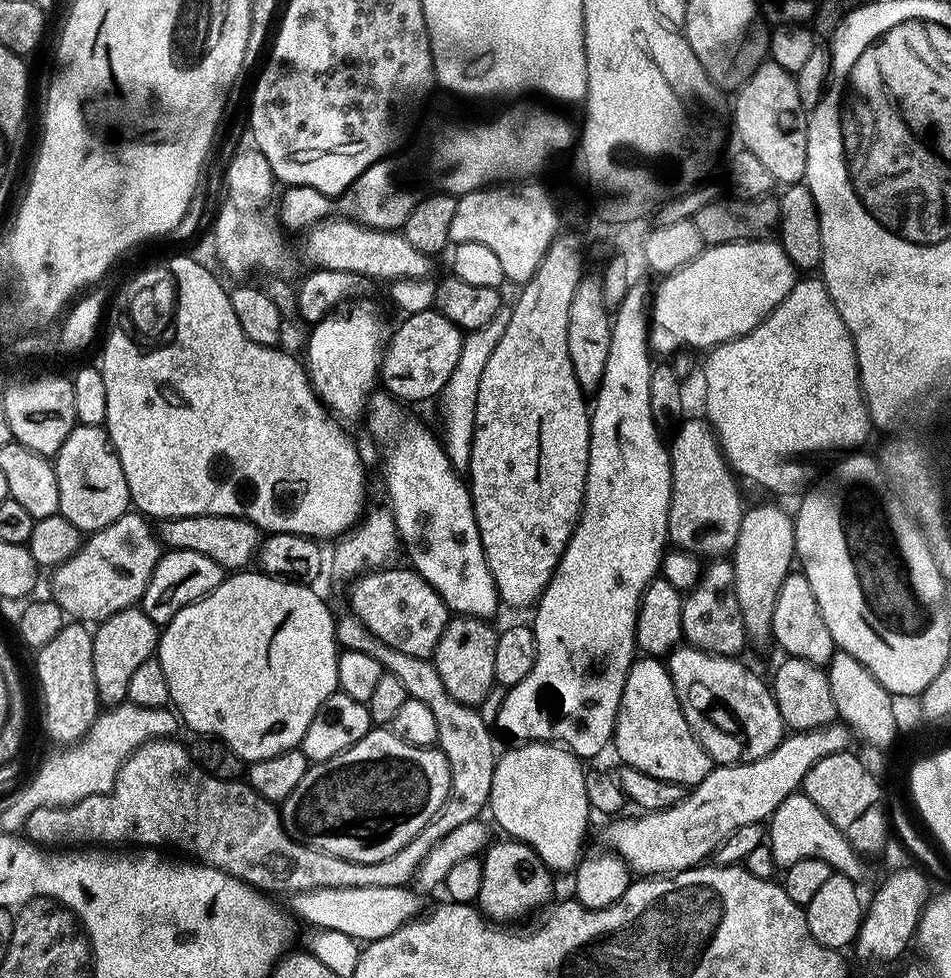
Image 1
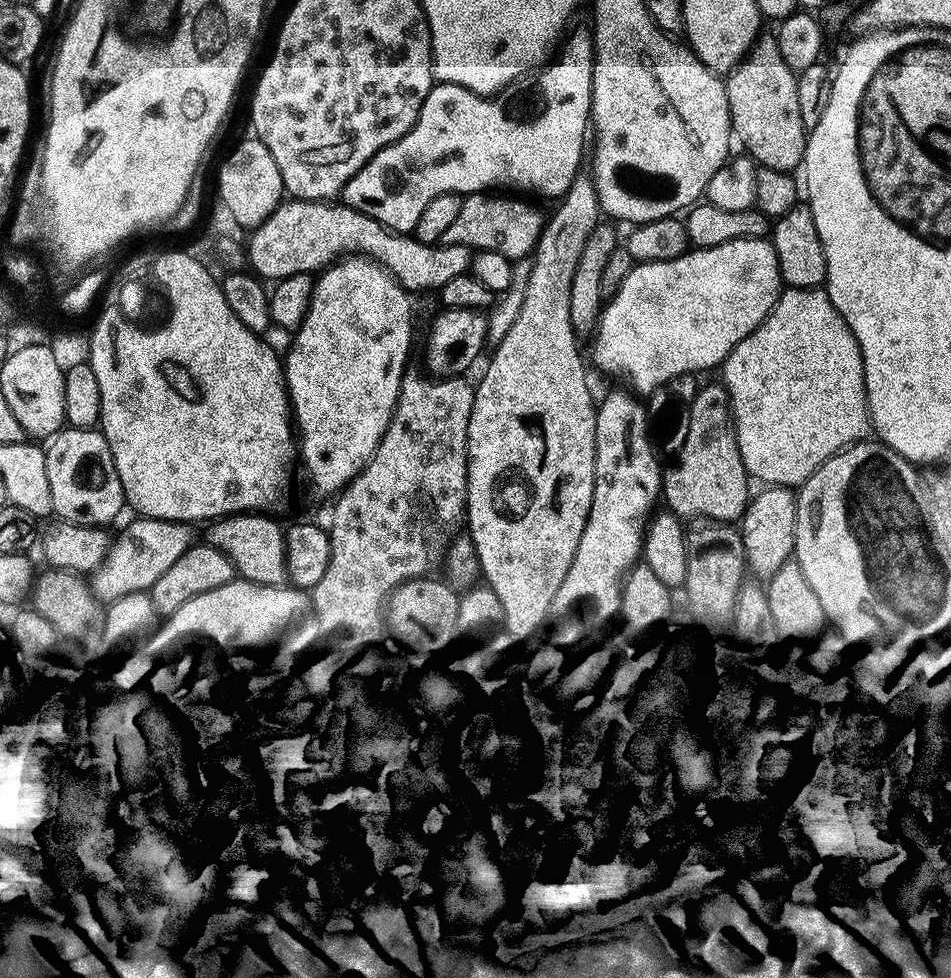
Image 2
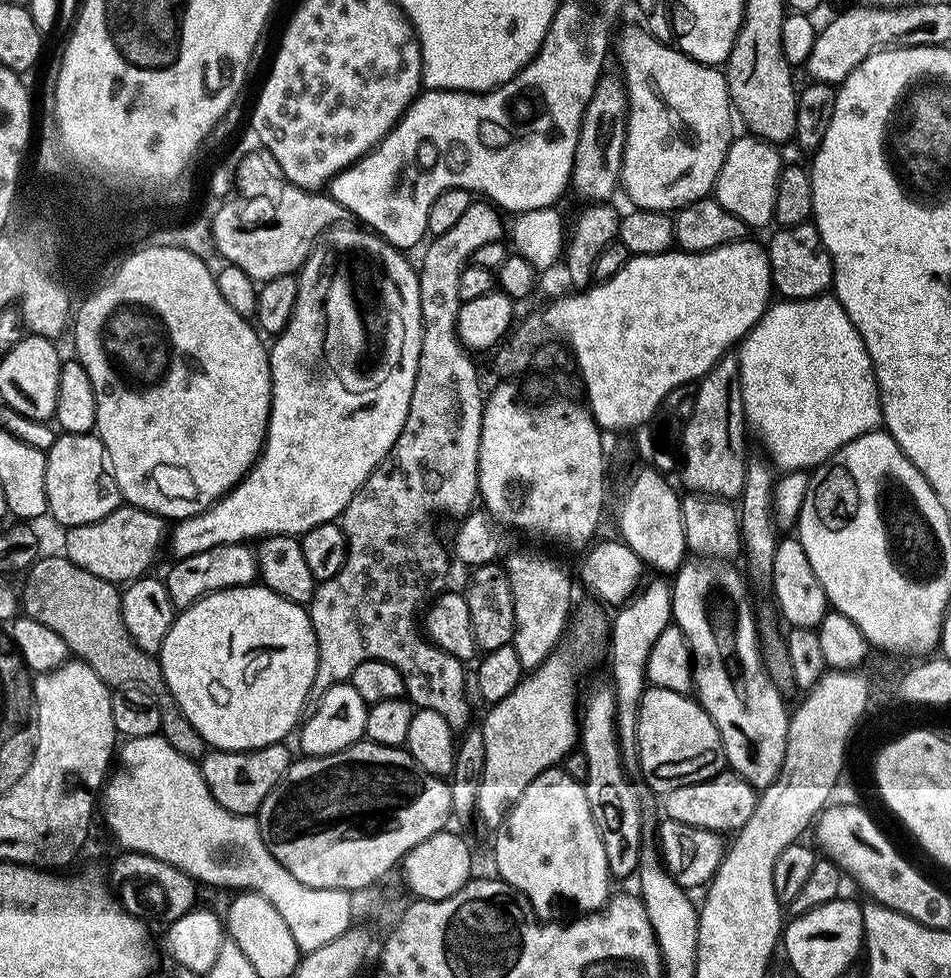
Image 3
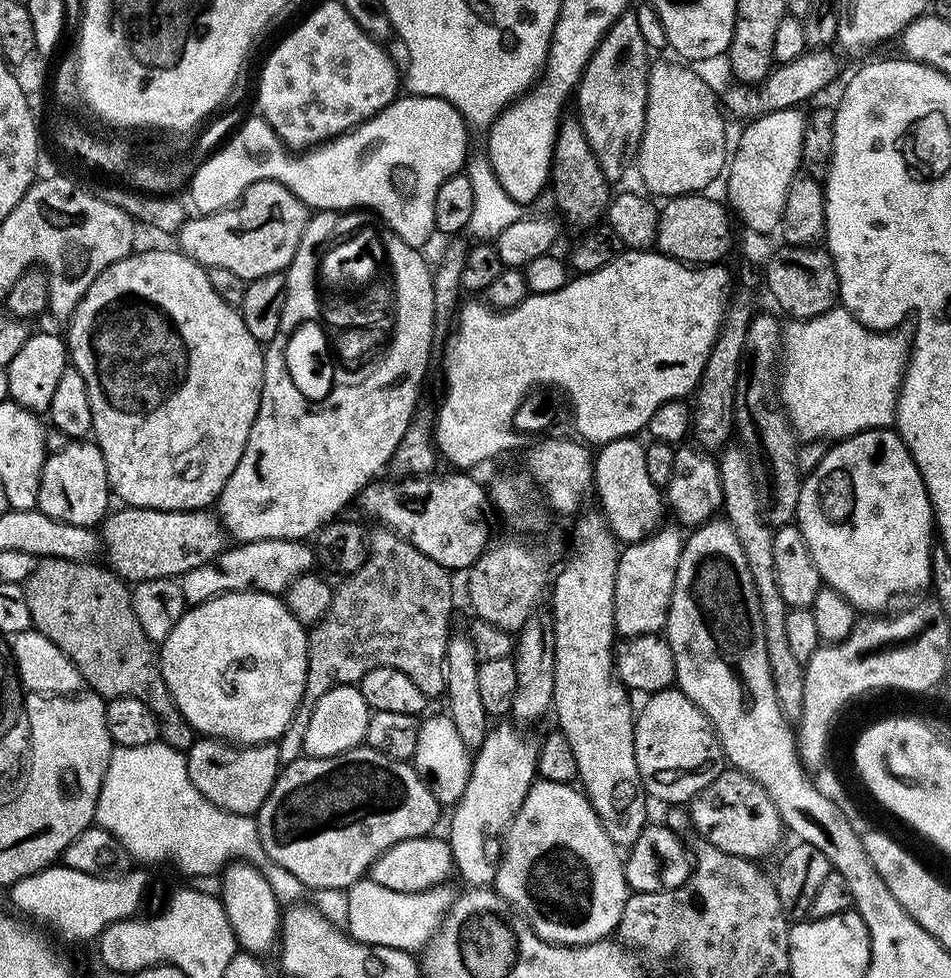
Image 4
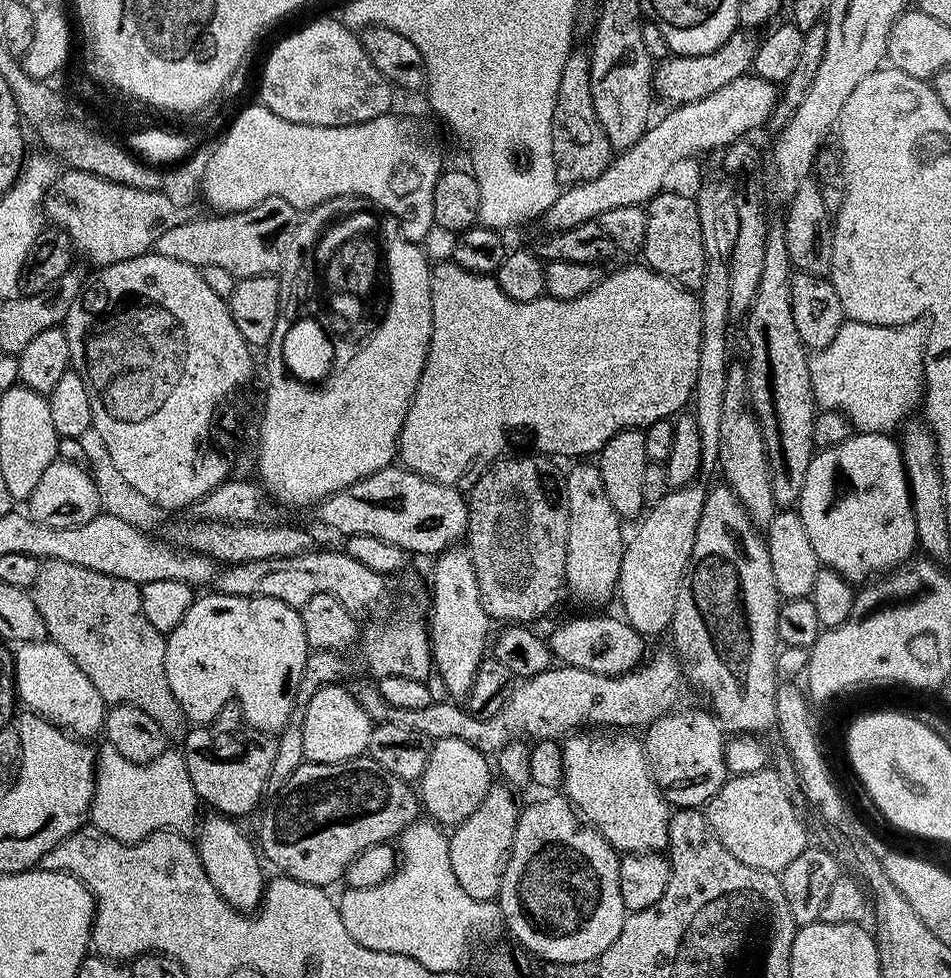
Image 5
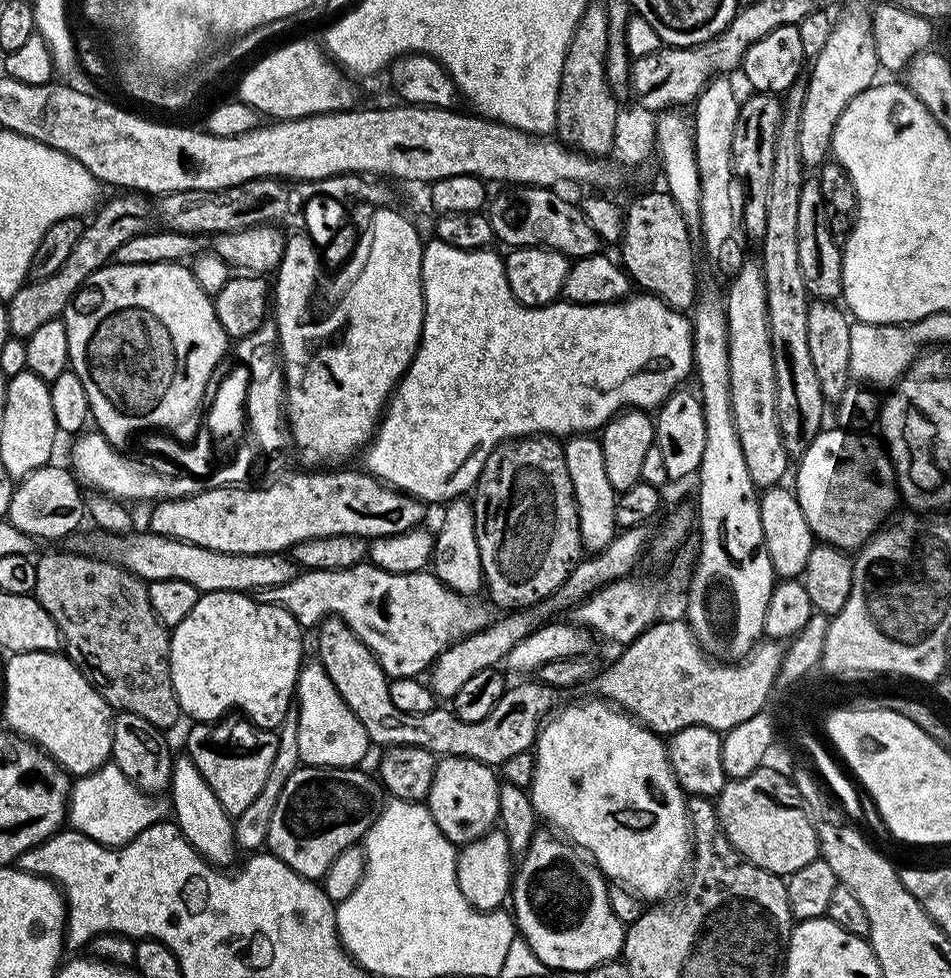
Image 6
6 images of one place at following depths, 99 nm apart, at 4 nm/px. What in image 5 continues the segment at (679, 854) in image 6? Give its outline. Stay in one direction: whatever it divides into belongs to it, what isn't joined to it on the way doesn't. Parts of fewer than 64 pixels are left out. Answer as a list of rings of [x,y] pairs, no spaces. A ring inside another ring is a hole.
[[[580,735],[563,745],[562,784],[568,787],[567,799],[613,848],[625,853],[667,849],[670,808],[652,779],[643,743],[639,739],[591,740]]]

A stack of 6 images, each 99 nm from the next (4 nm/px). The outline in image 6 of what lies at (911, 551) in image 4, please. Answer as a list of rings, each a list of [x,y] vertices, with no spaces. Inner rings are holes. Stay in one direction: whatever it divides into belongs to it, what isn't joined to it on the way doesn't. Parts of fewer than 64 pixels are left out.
[[[837,426],[830,428],[829,432],[828,429],[821,430],[816,435],[811,446],[799,457],[797,464],[800,465],[797,468],[795,465],[796,501],[802,506],[802,514],[806,514],[806,522],[810,522],[810,530],[817,541],[841,550],[859,550],[893,515],[892,507],[898,504],[896,472],[892,469],[892,459],[879,439],[871,440],[866,436],[868,434],[856,430]]]

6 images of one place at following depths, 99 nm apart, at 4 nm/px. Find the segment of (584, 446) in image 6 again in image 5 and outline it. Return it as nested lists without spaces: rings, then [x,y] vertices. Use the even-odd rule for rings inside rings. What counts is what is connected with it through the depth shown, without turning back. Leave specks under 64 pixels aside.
[[[576,462],[569,470],[568,476],[563,477],[564,493],[566,494],[566,506],[568,507],[568,541],[566,542],[566,574],[564,575],[567,591],[572,592],[588,604],[593,599],[596,602],[613,599],[618,588],[620,567],[624,557],[624,545],[626,532],[620,529],[622,517],[610,506],[610,494],[606,494],[606,482],[602,482],[602,474],[599,467],[592,462]]]

